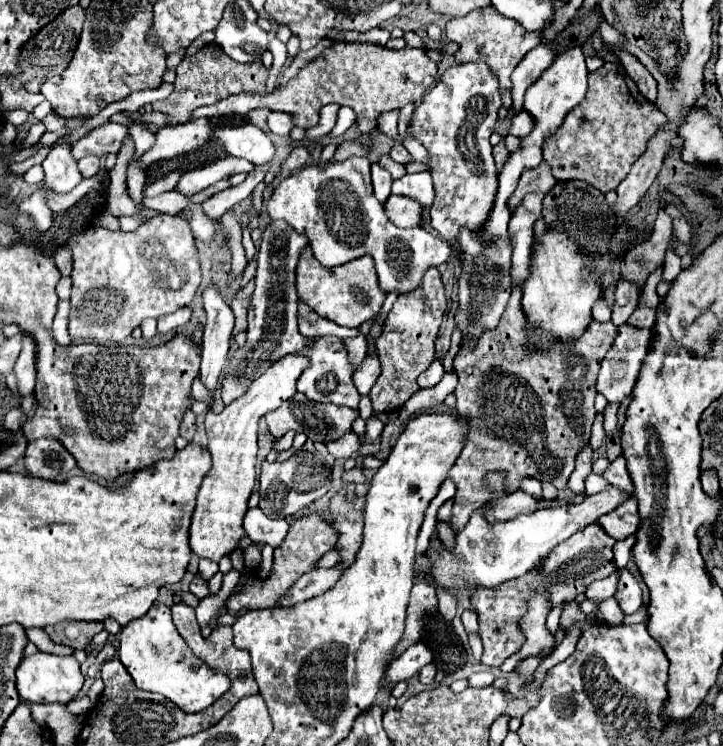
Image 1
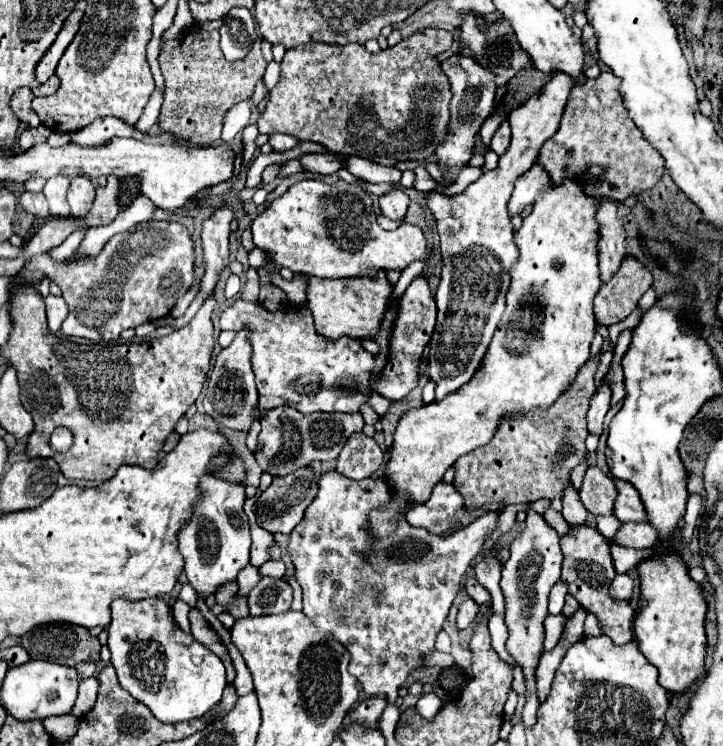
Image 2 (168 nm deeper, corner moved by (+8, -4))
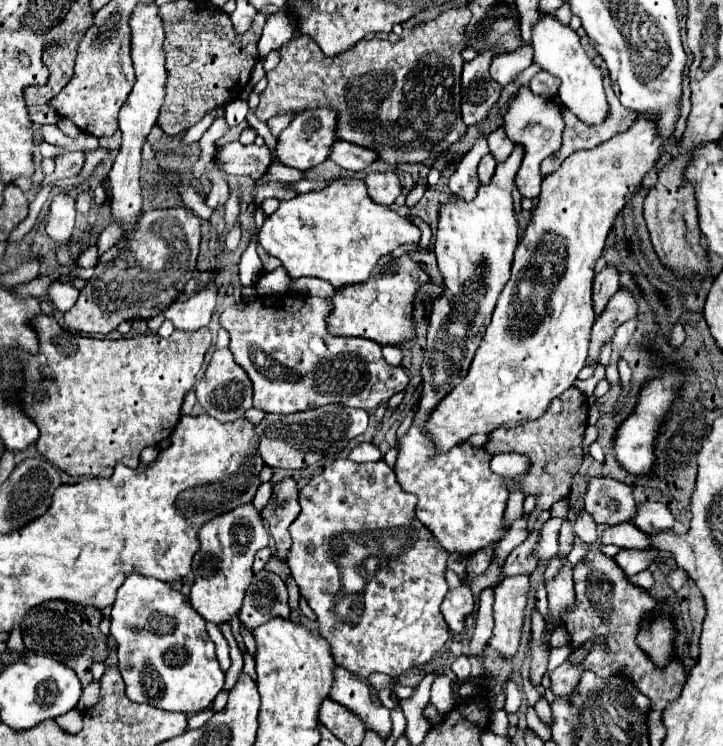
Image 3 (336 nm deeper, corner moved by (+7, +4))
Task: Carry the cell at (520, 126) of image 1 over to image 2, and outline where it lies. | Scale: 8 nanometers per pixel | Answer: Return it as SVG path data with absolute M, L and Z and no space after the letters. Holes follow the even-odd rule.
M503 121L501 127L495 131L493 139L491 139L491 149L497 153L497 155L503 155L509 147L509 141L511 141L511 129L509 129L509 123Z

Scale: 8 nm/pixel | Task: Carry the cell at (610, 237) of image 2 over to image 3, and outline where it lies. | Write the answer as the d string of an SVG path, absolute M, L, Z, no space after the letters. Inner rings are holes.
M604 267L602 273L594 277L594 289L592 289L592 307L594 307L594 317L606 309L606 303L610 297L618 291L618 271L614 267Z

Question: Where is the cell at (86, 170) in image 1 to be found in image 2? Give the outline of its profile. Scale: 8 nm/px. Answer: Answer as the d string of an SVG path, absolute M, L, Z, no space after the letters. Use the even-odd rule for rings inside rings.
M77 175L71 179L69 191L67 191L67 201L71 207L73 217L83 217L89 213L91 205L95 199L95 185L91 183L89 177Z

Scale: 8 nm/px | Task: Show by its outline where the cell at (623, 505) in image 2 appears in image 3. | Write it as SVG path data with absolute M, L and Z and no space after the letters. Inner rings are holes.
M644 503L642 507L638 507L634 525L648 535L656 535L668 529L674 529L674 515L662 503Z

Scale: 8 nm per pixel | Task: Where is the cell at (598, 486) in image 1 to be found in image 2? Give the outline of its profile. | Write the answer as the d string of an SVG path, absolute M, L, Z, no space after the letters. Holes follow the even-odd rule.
M599 515L599 517L597 517L597 529L599 529L609 541L613 541L613 531L617 531L619 525L621 525L621 523L619 523L619 519L617 519L615 515Z

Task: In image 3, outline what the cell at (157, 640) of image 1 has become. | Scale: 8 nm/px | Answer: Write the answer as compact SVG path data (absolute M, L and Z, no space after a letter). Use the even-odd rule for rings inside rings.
M140 573L128 575L112 607L110 633L118 647L118 669L126 683L126 695L134 703L148 703L156 709L194 715L208 709L214 697L222 691L224 673L220 671L214 643L208 637L206 621L186 603L186 595L172 589L168 583Z

